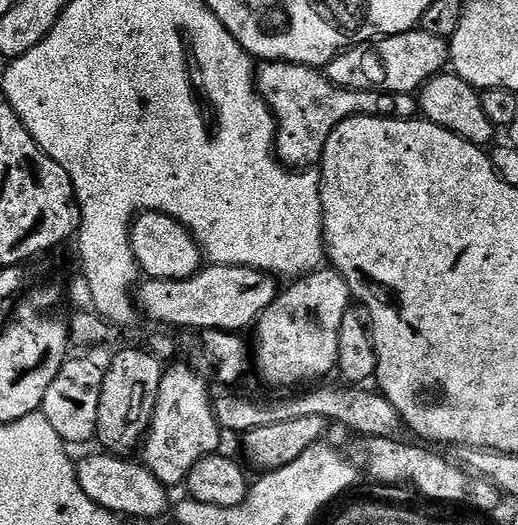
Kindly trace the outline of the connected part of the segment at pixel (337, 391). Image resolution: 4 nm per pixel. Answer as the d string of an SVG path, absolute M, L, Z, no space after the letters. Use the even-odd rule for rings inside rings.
M339 386L315 390L312 394L301 395L300 398L279 398L275 402L254 402L251 398L231 394L235 392L227 392L224 398L214 399L215 419L220 431L227 433L228 430L236 436L253 432L253 428L265 428L268 424L285 424L285 420L301 420L301 416L321 416L329 423L344 426L345 429L352 430L355 436L364 438L393 438L400 433L398 430L401 430L401 419L397 408L393 408L393 404L389 404L389 400L382 394L371 388Z

